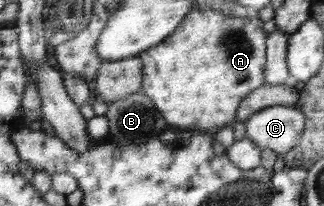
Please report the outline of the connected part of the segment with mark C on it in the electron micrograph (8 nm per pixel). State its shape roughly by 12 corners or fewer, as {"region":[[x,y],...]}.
{"region":[[275,105],[244,121],[246,138],[275,151],[274,166],[298,147],[306,116]]}

